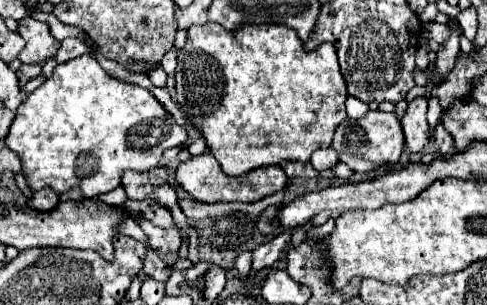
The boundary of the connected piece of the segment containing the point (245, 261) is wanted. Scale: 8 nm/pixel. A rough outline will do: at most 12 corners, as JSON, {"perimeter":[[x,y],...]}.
{"perimeter":[[242,252],[236,270],[246,276],[252,268],[252,254]]}

